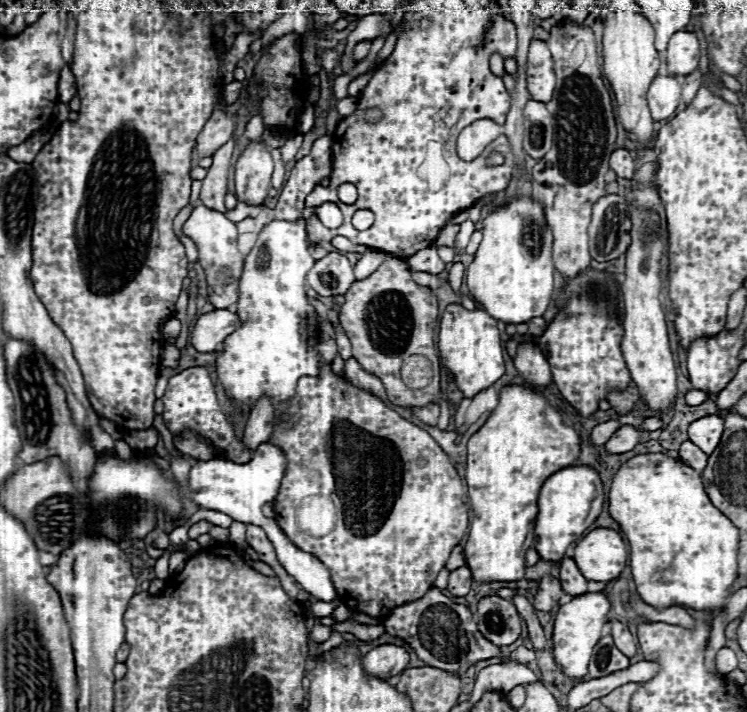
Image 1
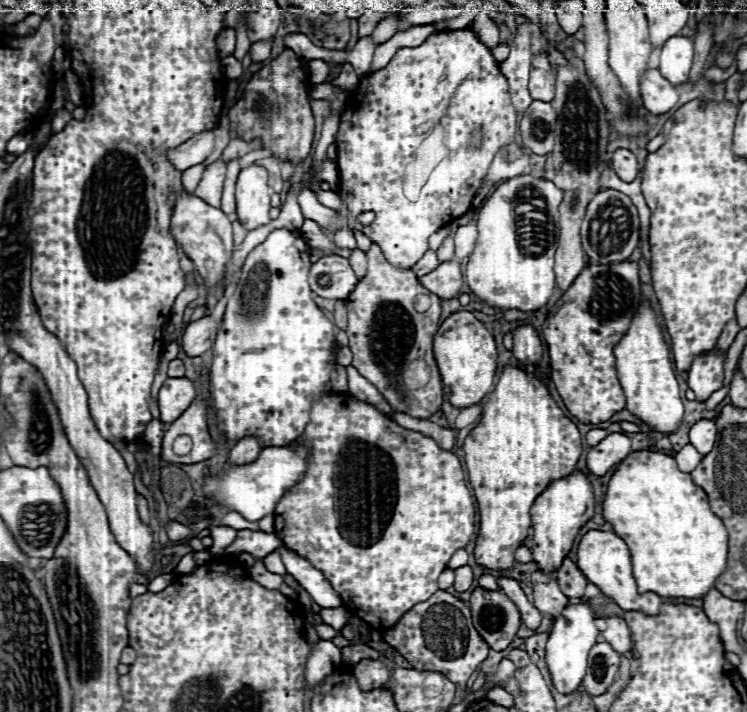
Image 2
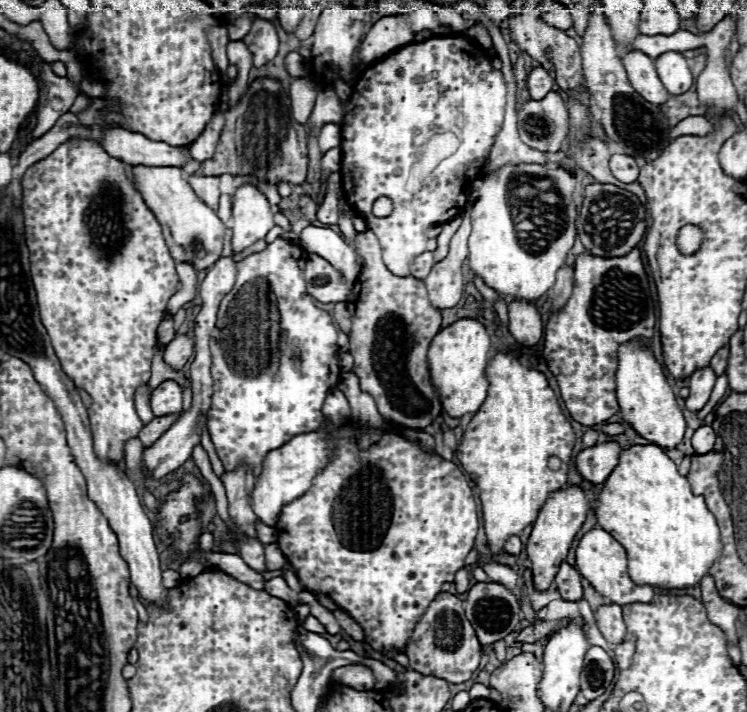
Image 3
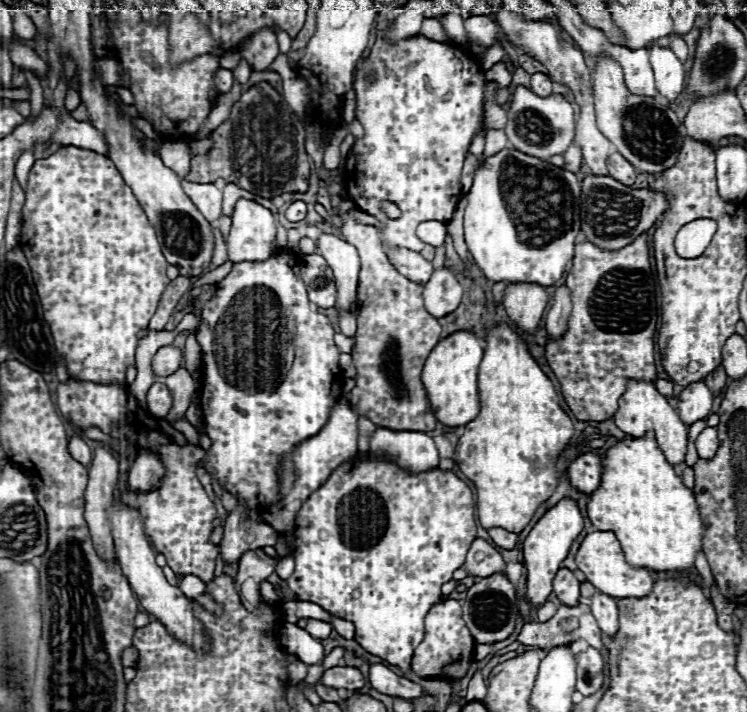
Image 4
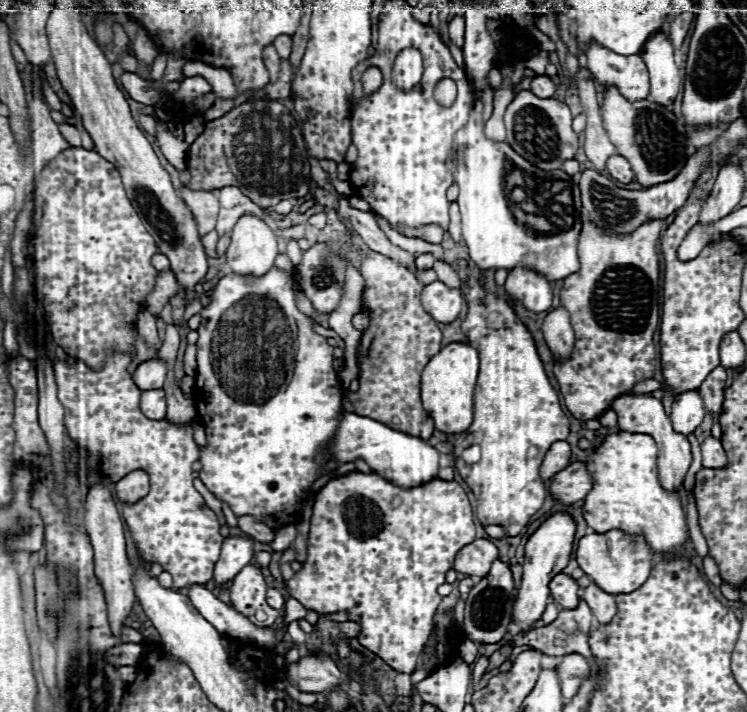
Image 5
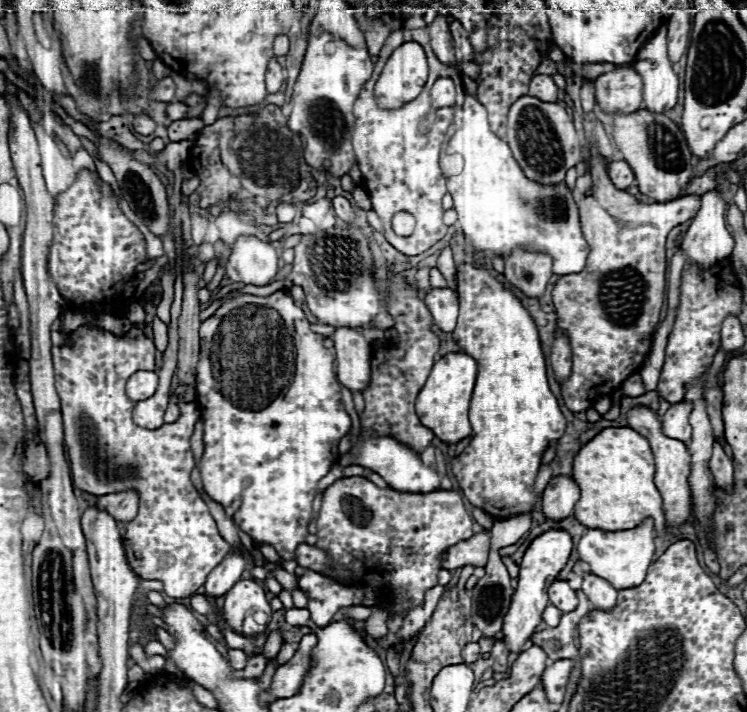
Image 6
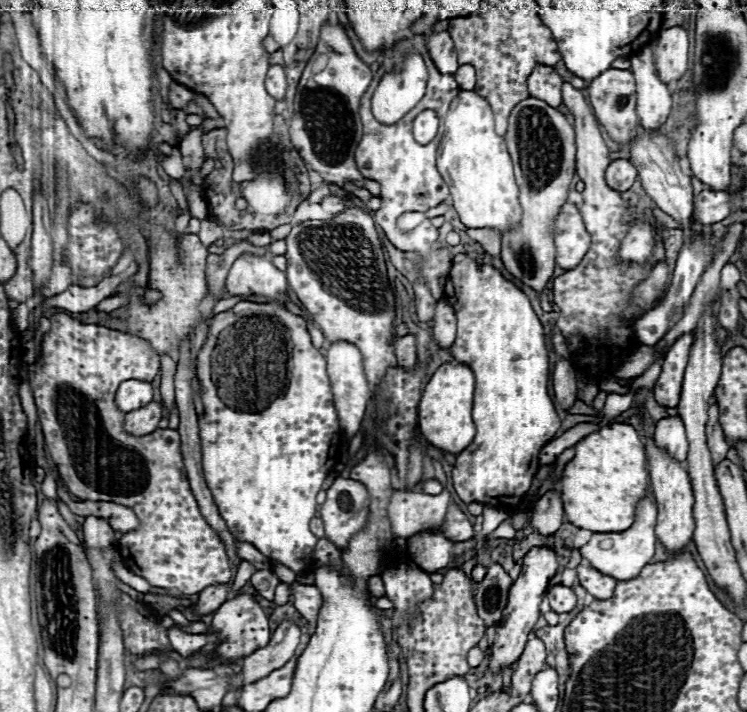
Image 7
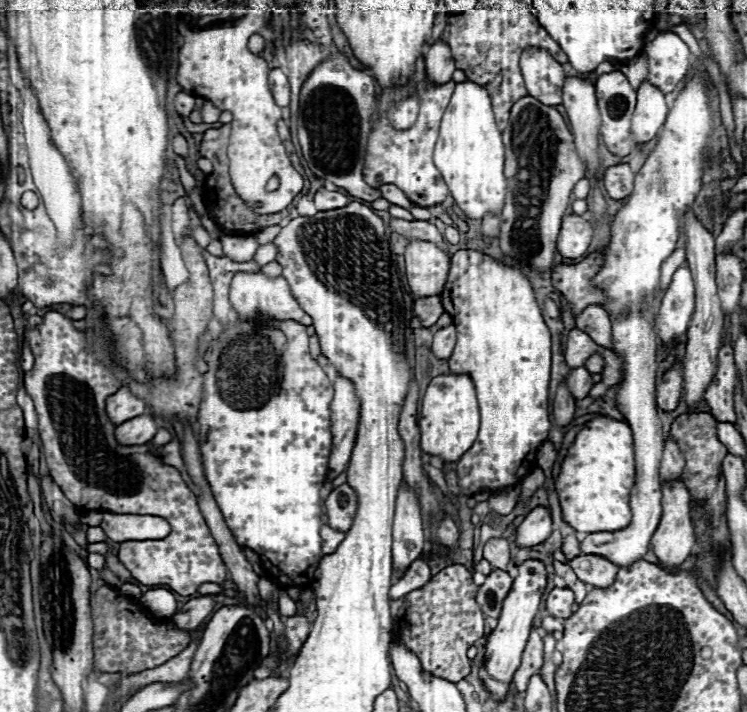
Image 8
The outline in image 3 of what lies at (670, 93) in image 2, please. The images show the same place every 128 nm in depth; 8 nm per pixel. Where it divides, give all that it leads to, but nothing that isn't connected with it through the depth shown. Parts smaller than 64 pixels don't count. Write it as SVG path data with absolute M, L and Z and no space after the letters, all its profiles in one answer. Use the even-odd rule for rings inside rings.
M632 50L622 54L622 62L632 88L642 94L642 98L654 104L664 104L668 100L668 92L664 90L650 56L642 54L640 50Z

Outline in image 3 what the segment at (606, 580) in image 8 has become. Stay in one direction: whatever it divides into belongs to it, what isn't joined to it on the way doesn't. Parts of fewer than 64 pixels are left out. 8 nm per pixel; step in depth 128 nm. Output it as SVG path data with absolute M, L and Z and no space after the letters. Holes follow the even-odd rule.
M602 604L596 608L596 622L604 638L612 644L620 644L626 636L626 624L622 620L622 608L618 604Z

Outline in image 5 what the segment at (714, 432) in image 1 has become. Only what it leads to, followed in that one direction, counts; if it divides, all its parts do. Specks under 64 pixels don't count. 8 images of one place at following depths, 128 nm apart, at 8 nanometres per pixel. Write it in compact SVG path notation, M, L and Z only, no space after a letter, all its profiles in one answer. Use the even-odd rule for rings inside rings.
M708 436L702 444L702 462L704 468L724 468L726 466L726 452L722 448L722 442L718 438Z

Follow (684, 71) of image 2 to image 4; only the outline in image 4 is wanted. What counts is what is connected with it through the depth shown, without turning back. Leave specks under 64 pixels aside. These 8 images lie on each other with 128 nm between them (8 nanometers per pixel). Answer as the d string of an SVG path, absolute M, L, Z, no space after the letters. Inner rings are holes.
M652 46L648 48L650 62L654 68L656 78L656 90L660 96L664 96L668 102L674 102L678 94L684 90L684 68L682 62L674 56L670 48Z

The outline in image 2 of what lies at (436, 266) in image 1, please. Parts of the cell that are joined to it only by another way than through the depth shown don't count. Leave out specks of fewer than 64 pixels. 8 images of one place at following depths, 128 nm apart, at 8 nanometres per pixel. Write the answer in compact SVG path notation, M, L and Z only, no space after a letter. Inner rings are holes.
M428 250L428 252L412 266L412 270L414 270L416 276L424 276L424 274L428 274L430 270L434 270L434 250Z

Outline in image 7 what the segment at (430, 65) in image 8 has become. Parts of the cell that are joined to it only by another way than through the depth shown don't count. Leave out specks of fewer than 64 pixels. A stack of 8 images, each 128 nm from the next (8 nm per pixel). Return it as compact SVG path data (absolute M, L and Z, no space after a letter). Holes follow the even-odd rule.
M432 32L428 40L428 52L442 74L454 74L458 70L452 38L448 32Z

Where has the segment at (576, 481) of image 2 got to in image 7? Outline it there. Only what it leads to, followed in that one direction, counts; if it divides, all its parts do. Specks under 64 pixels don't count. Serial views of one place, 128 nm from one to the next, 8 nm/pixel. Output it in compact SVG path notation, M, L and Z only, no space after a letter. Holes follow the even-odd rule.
M532 548L526 556L524 556L524 562L522 562L522 572L520 576L514 580L514 584L510 586L510 594L508 594L508 604L504 608L504 616L502 616L502 622L498 624L496 628L496 638L490 646L490 672L498 674L502 672L504 668L512 666L526 642L528 642L528 636L540 616L540 602L542 602L542 596L546 594L546 588L548 588L548 582L550 578L556 574L558 570L558 560L556 560L556 554L550 550L550 548Z

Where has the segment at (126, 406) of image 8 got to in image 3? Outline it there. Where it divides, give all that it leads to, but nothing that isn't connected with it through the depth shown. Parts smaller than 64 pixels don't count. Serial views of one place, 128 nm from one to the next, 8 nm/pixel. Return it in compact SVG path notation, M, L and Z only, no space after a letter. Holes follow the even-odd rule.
M178 336L174 338L170 344L164 346L164 362L174 368L174 370L182 370L186 360L192 356L192 350L194 350L194 338L188 338L188 336Z

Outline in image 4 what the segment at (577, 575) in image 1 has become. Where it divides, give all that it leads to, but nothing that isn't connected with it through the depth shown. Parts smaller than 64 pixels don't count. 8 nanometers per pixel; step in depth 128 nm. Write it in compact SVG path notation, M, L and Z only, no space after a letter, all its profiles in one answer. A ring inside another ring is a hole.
M560 568L554 578L554 594L564 606L576 606L580 598L580 582L574 578L574 574L566 568Z

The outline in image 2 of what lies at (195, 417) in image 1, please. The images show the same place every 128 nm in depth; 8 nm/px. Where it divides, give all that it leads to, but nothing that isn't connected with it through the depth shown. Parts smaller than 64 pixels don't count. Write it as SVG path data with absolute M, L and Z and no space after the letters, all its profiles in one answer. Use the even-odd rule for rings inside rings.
M168 378L158 392L162 422L174 422L196 398L196 382L188 378Z

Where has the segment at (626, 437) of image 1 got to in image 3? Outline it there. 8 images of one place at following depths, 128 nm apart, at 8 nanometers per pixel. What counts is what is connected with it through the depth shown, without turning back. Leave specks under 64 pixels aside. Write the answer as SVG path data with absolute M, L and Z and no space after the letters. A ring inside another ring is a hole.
M616 442L596 444L576 456L576 470L586 482L602 484L618 464L620 446Z

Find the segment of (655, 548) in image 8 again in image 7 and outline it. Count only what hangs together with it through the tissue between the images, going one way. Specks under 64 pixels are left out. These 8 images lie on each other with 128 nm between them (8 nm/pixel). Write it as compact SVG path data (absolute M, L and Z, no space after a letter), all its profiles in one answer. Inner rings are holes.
M648 438L648 456L650 456L650 482L652 490L656 494L658 502L658 526L656 526L656 536L662 542L662 546L668 552L682 552L690 542L694 534L694 518L692 518L692 506L694 506L694 496L690 488L690 478L686 470L682 468L680 462L676 462L672 456L662 452L652 438Z

